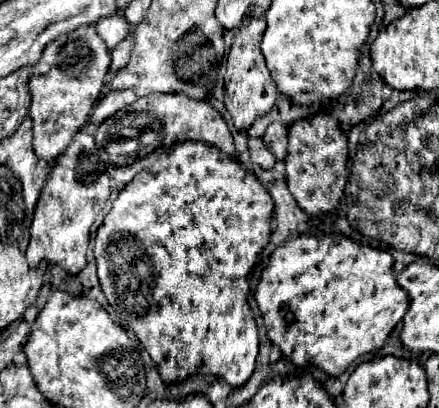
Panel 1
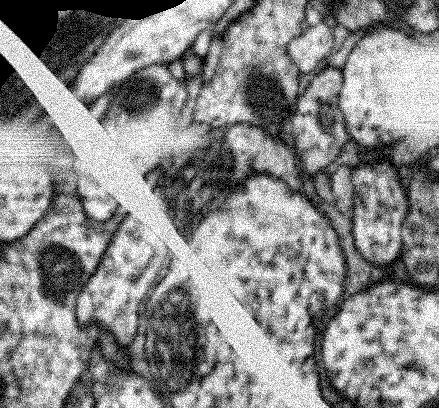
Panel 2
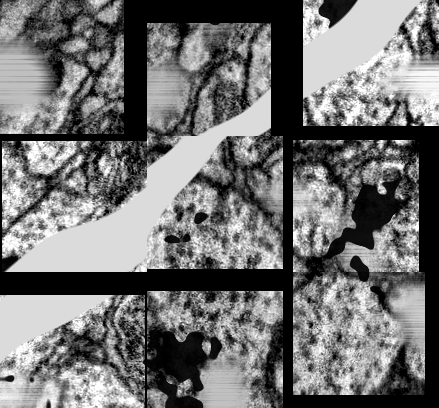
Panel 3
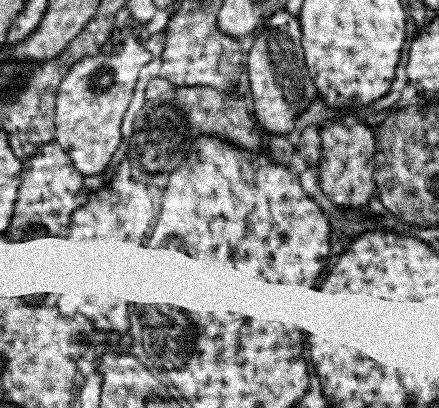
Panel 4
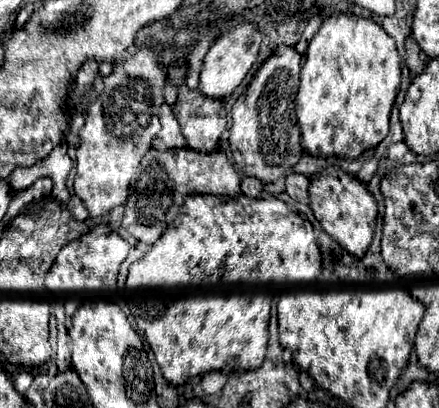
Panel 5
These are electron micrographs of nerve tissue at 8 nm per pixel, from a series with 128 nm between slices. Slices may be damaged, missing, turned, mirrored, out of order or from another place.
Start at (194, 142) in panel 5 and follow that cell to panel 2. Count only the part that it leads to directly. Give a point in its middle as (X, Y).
(257, 81)

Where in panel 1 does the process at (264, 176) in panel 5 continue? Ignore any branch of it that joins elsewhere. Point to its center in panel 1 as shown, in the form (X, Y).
(248, 89)

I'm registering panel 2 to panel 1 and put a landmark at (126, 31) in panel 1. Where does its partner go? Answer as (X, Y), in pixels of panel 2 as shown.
(191, 66)

